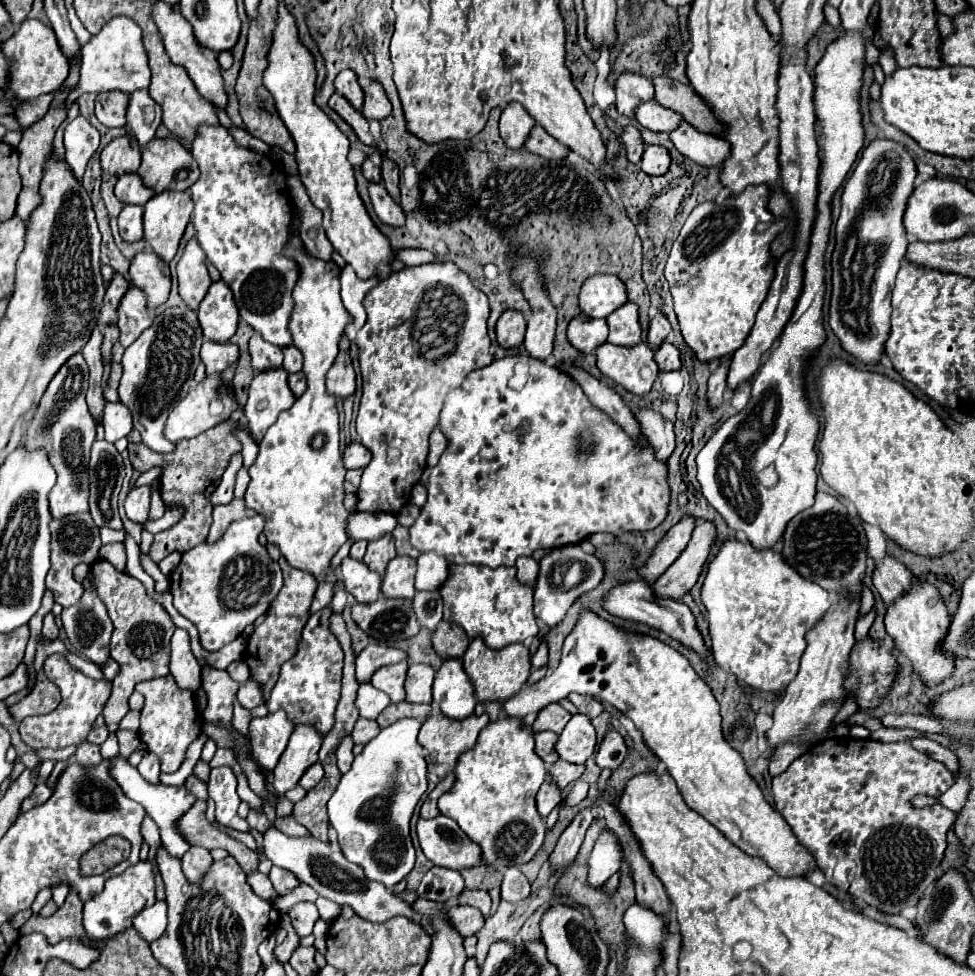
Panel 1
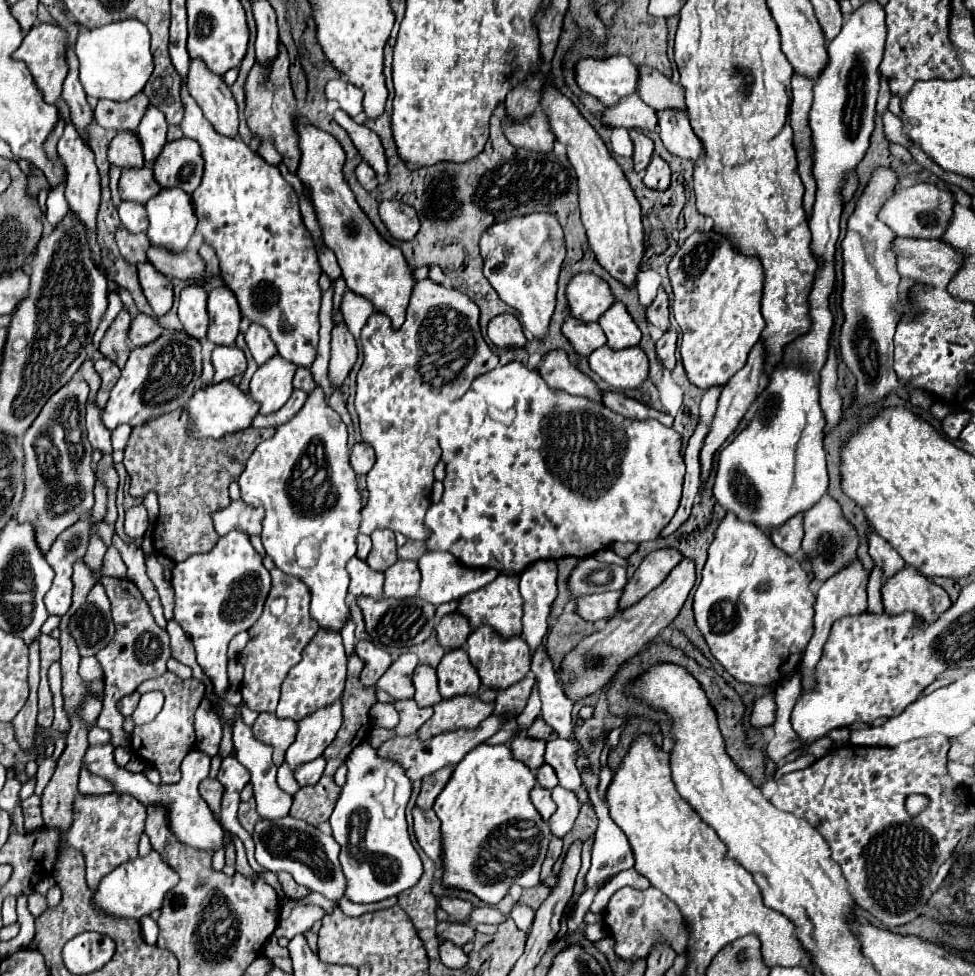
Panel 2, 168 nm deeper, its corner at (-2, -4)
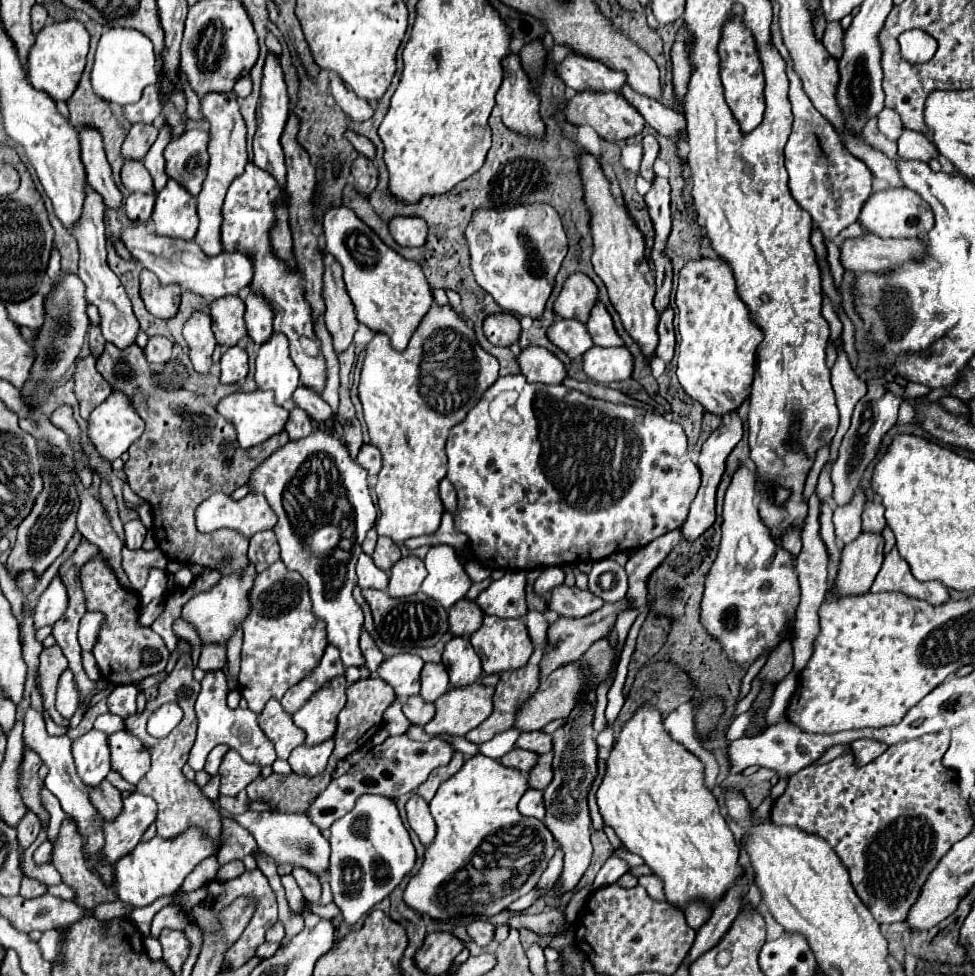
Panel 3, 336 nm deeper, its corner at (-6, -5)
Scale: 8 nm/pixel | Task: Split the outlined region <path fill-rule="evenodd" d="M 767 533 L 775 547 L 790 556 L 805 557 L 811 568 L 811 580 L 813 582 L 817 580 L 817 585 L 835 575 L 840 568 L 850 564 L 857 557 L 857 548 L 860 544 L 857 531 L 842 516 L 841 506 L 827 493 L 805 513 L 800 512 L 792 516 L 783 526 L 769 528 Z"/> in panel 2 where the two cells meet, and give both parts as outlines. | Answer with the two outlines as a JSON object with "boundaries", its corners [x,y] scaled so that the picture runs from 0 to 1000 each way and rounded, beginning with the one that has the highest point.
{"boundaries":[[[[846,505],[841,512],[837,513],[834,519],[829,520],[825,526],[825,550],[821,561],[822,571],[826,571],[829,580],[832,582],[834,596],[841,598],[849,594],[862,582],[872,578],[879,571],[879,561],[882,551],[880,546],[869,532],[864,529],[863,518],[852,507]]],[[[825,526],[812,529],[797,541],[789,541],[787,545],[793,558],[810,570],[822,570],[821,561],[825,550]]]]}

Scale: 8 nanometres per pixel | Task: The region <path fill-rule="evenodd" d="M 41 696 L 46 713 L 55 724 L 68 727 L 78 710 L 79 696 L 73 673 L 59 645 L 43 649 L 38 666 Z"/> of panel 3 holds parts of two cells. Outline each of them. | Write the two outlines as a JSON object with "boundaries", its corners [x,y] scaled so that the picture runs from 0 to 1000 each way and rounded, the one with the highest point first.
{"boundaries":[[[[61,661],[44,665],[41,670],[41,681],[39,688],[42,702],[42,713],[47,731],[51,733],[56,742],[70,745],[71,738],[67,737],[57,726],[57,706],[59,704],[61,693],[70,684],[69,674]]],[[[67,685],[64,693],[61,693],[57,706],[57,726],[67,737],[73,738],[75,732],[80,727],[81,713],[76,701],[73,685]]]]}

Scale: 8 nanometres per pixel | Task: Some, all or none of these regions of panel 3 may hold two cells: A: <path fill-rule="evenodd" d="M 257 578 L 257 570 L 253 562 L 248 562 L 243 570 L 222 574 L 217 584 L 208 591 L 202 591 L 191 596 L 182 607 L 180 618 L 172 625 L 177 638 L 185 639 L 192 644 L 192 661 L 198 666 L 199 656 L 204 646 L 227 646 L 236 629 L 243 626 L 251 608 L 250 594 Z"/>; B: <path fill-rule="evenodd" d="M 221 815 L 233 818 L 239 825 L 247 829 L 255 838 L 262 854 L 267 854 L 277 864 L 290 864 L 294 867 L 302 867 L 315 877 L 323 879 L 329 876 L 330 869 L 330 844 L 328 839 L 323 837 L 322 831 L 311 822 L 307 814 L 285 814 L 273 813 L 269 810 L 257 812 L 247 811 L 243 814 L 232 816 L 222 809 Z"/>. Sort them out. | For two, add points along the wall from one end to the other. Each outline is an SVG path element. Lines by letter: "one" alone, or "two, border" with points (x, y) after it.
A: two, border (180, 618), (186, 620), (194, 629), (202, 647)
B: one

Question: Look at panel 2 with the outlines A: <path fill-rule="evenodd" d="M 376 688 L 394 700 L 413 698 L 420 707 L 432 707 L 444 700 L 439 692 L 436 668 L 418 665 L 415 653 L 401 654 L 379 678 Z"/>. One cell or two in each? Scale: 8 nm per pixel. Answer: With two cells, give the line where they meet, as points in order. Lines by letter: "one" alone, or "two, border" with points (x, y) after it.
A: two, border (418, 665), (414, 668), (411, 675), (414, 687), (413, 697)

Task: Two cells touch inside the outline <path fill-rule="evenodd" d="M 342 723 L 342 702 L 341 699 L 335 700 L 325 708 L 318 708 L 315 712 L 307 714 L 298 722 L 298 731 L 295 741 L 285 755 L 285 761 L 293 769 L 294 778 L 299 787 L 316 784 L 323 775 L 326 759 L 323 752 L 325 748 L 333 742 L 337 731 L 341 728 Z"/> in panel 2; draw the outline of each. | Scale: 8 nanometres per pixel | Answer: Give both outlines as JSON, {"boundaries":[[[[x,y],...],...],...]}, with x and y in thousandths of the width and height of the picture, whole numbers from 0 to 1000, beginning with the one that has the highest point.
{"boundaries":[[[[344,717],[333,725],[326,725],[306,740],[303,759],[292,774],[298,788],[313,781],[319,781],[331,774],[333,766],[342,760],[351,741],[351,719]]],[[[330,774],[323,777],[323,779],[319,779],[319,781],[313,781],[304,785],[301,793],[307,806],[327,801],[329,794],[331,794],[333,785],[334,778]]]]}

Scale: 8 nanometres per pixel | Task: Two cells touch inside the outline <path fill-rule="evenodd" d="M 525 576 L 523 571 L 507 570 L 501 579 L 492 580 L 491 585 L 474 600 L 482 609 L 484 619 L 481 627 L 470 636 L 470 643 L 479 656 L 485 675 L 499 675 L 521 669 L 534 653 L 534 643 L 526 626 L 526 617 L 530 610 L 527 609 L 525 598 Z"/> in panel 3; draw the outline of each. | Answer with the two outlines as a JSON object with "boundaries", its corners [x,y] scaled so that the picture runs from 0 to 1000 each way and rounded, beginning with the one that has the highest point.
{"boundaries":[[[[520,584],[514,593],[505,594],[504,599],[491,608],[486,618],[494,624],[496,631],[514,634],[531,634],[539,637],[543,628],[538,605],[538,586]]],[[[496,631],[493,642],[482,652],[482,659],[491,672],[497,692],[512,692],[534,685],[548,669],[548,659],[543,652],[539,637],[531,634]]]]}

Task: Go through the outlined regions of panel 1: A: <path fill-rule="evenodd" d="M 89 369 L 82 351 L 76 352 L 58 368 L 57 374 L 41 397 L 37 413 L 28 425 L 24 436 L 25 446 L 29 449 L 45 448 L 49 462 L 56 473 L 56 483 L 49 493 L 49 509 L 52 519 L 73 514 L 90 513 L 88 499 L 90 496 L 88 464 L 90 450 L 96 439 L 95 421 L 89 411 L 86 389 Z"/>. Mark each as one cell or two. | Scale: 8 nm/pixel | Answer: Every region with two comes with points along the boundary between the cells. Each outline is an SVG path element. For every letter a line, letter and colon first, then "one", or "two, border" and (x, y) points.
A: one

